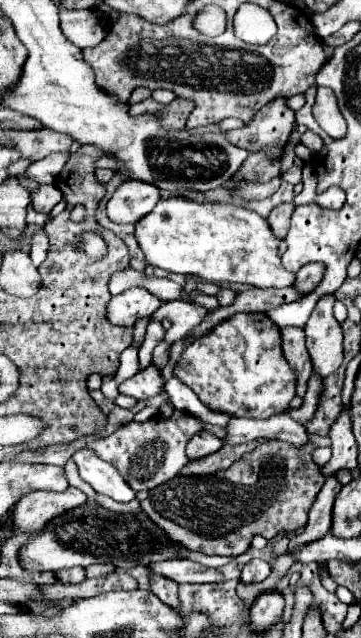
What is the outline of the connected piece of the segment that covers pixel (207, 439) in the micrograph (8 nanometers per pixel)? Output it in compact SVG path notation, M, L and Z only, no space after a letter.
M198 432L186 446L188 460L200 460L202 456L210 456L222 448L222 440L210 432Z

